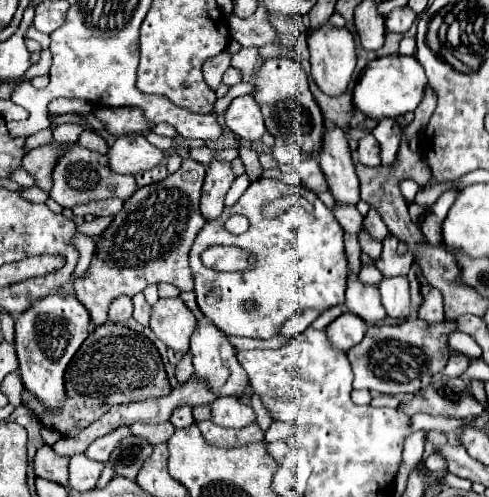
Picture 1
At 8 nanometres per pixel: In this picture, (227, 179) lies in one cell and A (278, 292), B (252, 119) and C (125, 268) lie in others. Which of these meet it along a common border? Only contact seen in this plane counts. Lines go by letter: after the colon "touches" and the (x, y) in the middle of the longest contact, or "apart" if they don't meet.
A: touches (216, 218)
B: apart
C: touches (200, 195)

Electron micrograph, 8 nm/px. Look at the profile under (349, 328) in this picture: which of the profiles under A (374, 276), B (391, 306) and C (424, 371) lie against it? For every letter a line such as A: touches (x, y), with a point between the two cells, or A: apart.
A: apart
B: apart
C: touches (359, 341)

